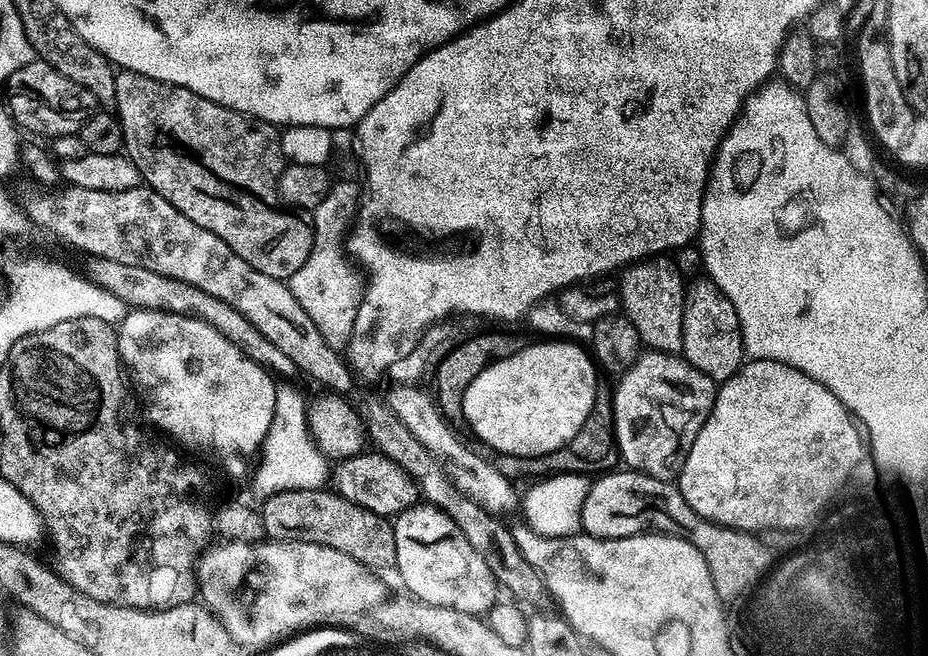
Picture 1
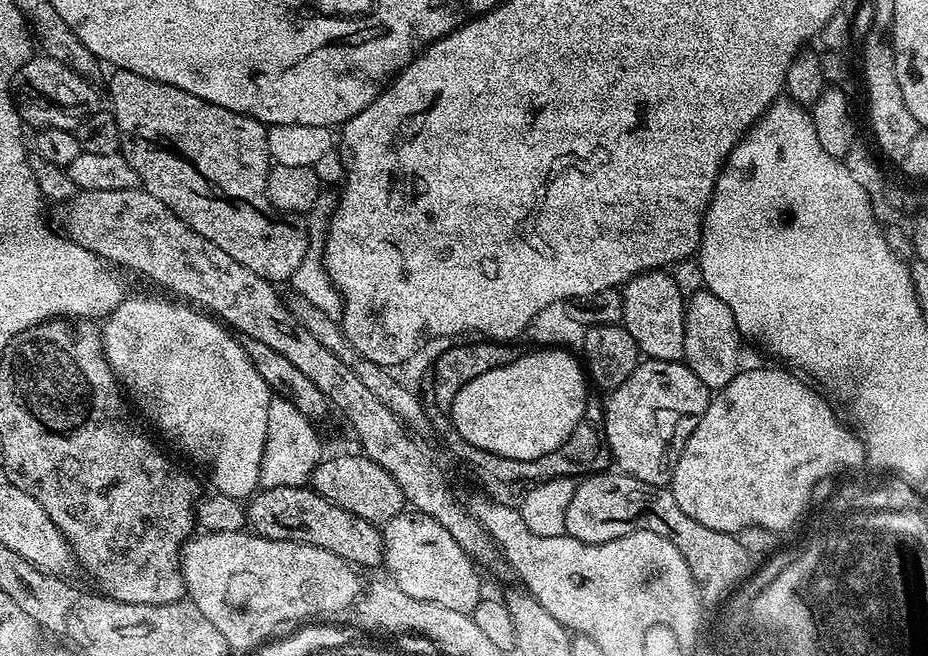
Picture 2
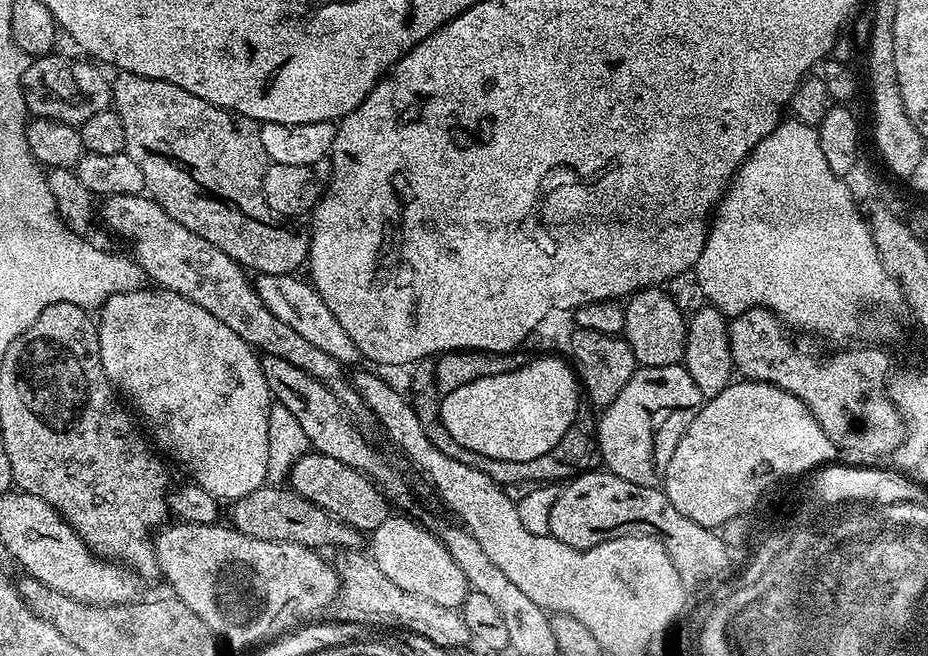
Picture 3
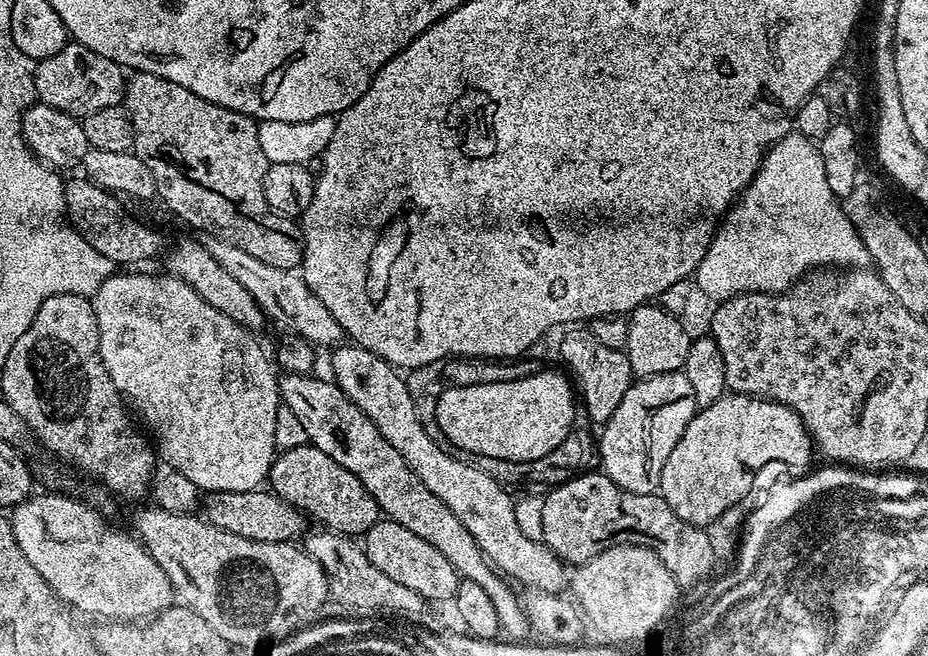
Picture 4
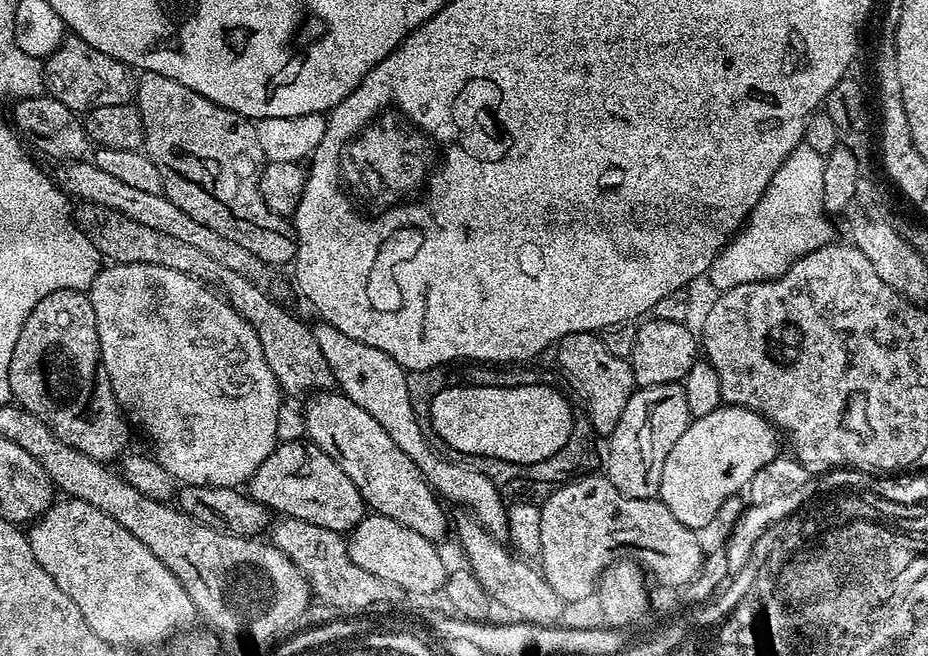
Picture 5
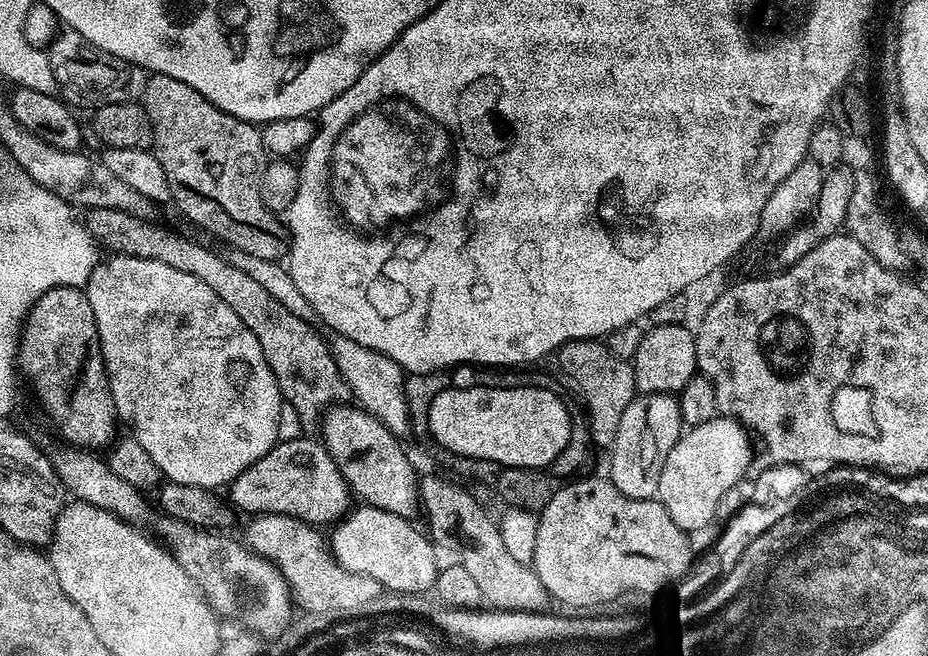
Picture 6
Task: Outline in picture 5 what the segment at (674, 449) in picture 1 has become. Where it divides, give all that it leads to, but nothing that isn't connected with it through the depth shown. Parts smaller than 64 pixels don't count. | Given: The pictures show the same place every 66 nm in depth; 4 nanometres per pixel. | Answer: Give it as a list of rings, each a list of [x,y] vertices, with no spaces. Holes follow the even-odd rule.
[[[683,383],[637,388],[630,402],[626,402],[626,410],[622,410],[618,426],[614,426],[612,435],[606,440],[606,475],[610,483],[630,498],[650,500],[659,497],[662,466],[666,466],[666,458],[670,450],[674,450],[674,442],[682,438],[689,423]]]

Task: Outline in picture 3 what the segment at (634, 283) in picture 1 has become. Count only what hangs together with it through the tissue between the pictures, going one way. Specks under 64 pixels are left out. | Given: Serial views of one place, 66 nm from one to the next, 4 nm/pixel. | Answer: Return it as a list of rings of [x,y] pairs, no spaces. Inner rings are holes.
[[[660,286],[641,288],[627,297],[624,313],[626,326],[622,335],[627,340],[630,350],[634,350],[637,365],[649,368],[670,366],[683,361],[688,337],[686,316],[668,290]]]

